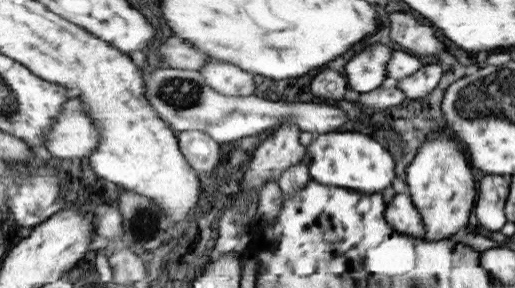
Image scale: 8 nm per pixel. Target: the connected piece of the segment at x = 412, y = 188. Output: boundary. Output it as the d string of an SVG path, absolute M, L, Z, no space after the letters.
M434 135L424 138L406 167L406 177L403 179L407 188L406 194L424 225L422 239L425 241L449 240L460 227L465 227L468 223L475 203L475 188L464 155L458 141Z

